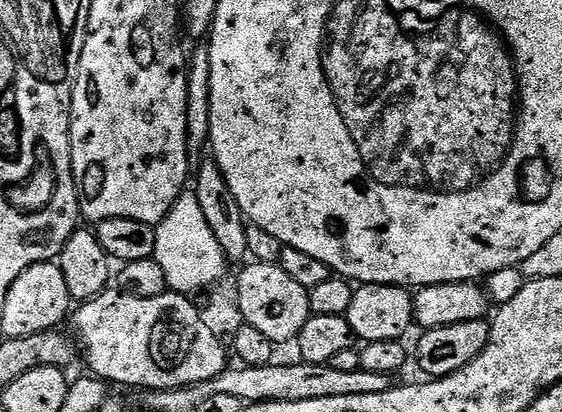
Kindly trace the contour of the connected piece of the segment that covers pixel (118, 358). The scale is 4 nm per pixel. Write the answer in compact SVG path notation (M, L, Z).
M106 289L102 295L84 300L78 306L81 308L72 312L71 323L73 319L72 330L83 352L83 359L89 362L89 367L93 370L90 372L106 384L122 383L125 387L146 387L149 393L212 383L227 370L227 347L221 337L211 333L203 325L201 311L191 300L193 299L188 294L176 293L146 299L131 297L120 289Z

